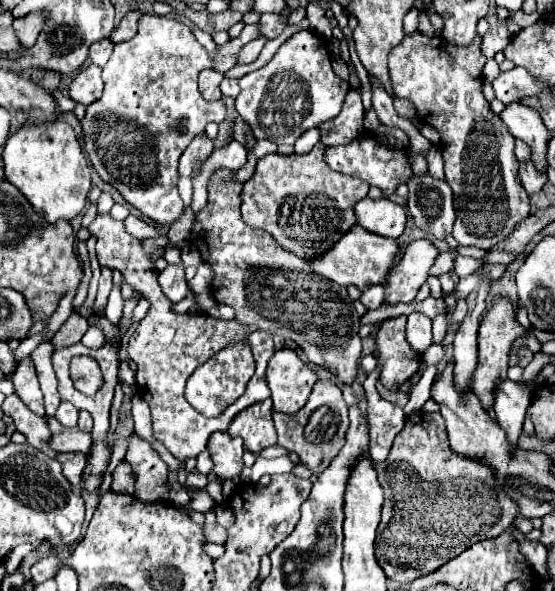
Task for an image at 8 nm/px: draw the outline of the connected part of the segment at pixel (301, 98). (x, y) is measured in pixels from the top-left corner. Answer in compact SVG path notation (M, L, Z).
M310 29L294 33L270 63L240 79L240 95L236 97L236 111L250 125L256 139L270 139L272 143L294 145L296 139L322 121L336 117L342 111L344 97L350 89L348 81L334 75L326 53L326 41Z

